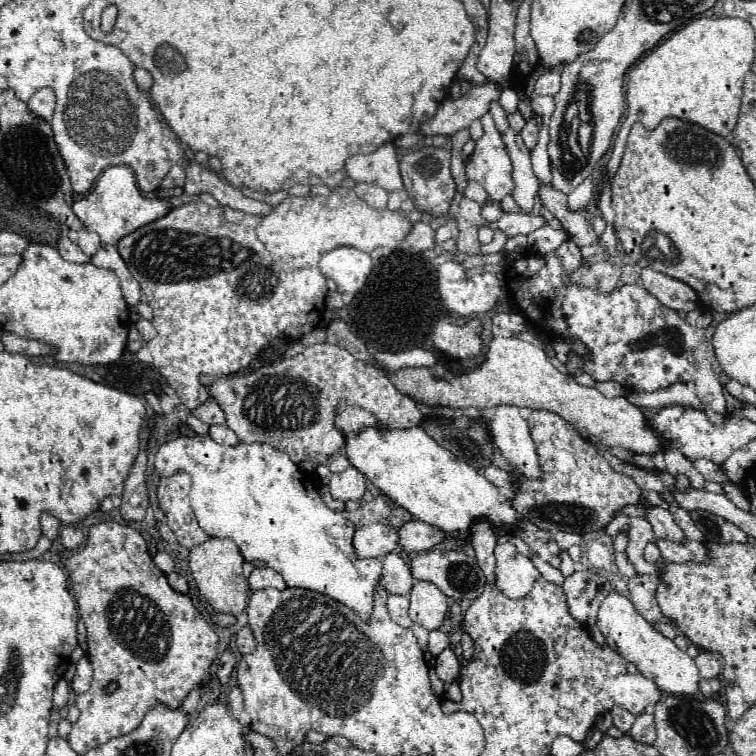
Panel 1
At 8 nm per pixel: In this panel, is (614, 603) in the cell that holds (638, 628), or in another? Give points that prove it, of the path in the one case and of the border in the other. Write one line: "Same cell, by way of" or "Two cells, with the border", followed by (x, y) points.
Same cell, by way of (628, 627)

